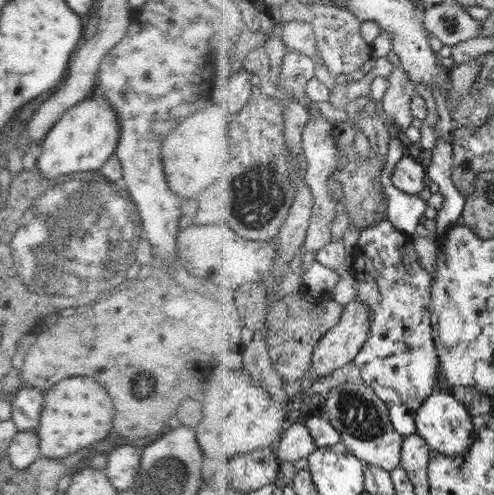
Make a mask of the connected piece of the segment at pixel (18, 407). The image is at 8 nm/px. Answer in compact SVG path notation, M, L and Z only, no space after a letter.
M23 386L11 402L12 418L17 433L37 433L42 410L42 392Z

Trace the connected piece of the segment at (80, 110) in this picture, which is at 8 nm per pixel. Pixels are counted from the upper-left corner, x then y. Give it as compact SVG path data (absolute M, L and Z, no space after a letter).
M91 95L70 107L48 131L41 144L40 156L36 166L42 177L55 182L61 174L98 170L116 153L120 138L120 121L118 111L109 102Z

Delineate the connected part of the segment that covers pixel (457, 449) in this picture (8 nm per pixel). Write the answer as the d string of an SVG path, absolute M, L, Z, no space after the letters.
M438 379L434 394L416 416L416 424L418 424L418 432L428 441L435 453L458 456L458 454L466 454L466 450L473 445L474 438L477 437L472 418L466 404L460 402L452 393L444 391Z

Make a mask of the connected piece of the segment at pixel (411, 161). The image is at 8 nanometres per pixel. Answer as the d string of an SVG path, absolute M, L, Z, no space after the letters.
M413 151L410 156L404 156L396 165L393 172L394 184L408 194L427 194L428 184L427 162Z

